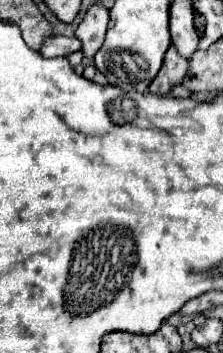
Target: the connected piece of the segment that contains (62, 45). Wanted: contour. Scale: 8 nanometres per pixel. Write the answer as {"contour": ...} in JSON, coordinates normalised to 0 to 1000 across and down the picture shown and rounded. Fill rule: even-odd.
{"contour":[[[224,105],[206,127],[179,139],[197,161],[296,161],[359,139],[359,116],[341,105]]]}

